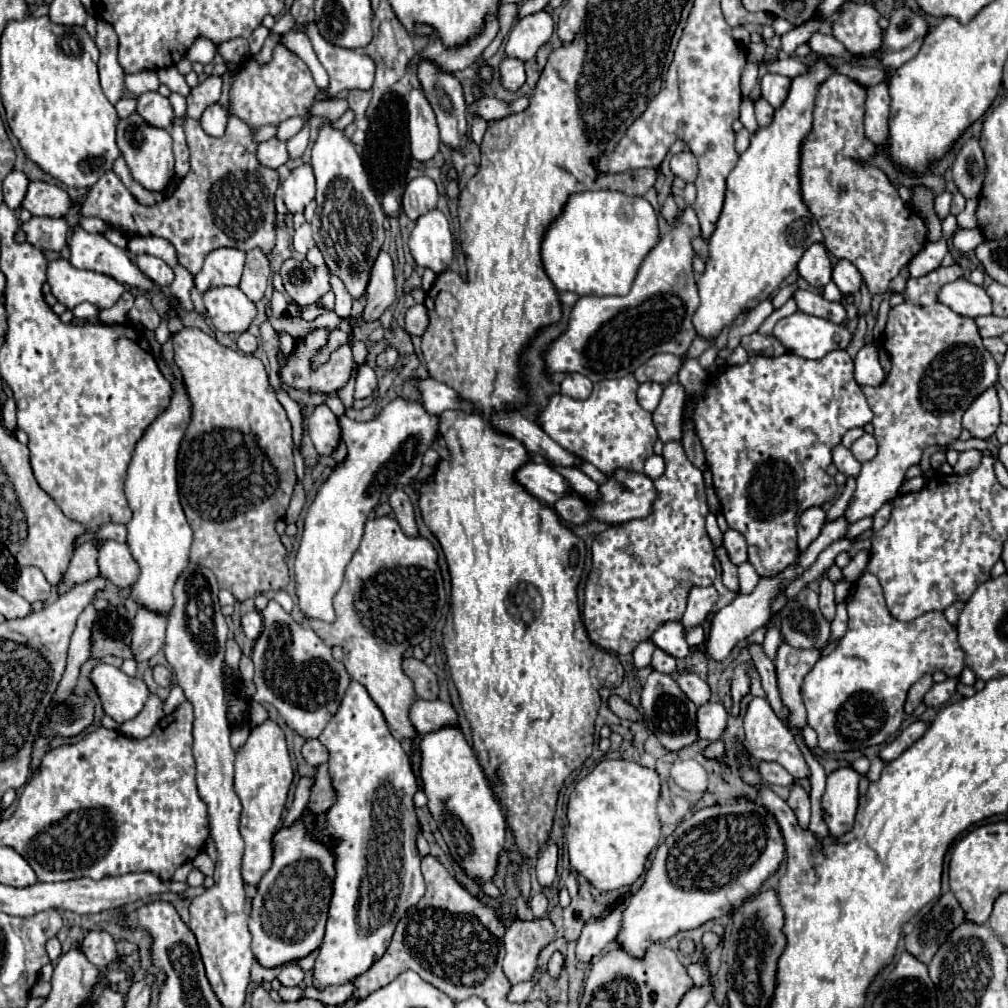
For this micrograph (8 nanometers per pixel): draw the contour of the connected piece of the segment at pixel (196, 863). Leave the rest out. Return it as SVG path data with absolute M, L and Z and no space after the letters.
M201 851L195 859L193 859L193 867L195 869L199 869L203 875L207 875L207 877L211 877L213 875L213 861L209 859L209 855L205 855L205 851Z

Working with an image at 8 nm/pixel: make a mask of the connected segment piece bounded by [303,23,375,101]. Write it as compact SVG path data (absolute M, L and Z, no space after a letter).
M315 23L305 25L303 31L309 35L313 49L315 49L321 65L329 73L329 81L331 81L329 91L319 93L317 101L325 101L343 89L361 89L361 91L371 89L373 77L375 77L375 63L371 57L367 57L355 49L337 47L337 45L325 41L319 35Z

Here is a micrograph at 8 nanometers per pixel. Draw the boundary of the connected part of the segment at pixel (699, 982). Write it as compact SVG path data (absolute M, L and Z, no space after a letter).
M691 963L691 965L687 967L687 971L689 971L689 977L695 981L697 987L703 987L703 985L711 983L711 977L707 977L707 973L705 973L697 963Z

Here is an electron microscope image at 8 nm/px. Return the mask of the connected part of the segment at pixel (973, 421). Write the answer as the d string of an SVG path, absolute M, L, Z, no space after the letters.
M991 385L967 407L963 415L963 427L973 437L989 439L993 437L997 425L999 425L999 397L997 387Z

